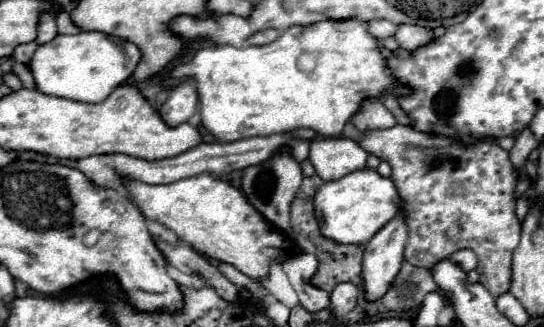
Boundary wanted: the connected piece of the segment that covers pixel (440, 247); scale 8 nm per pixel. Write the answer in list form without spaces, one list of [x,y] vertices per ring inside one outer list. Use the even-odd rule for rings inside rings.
[[[348,121],[340,137],[356,141],[368,153],[390,163],[392,167],[390,179],[394,181],[398,195],[404,199],[406,223],[410,229],[410,237],[404,249],[404,259],[410,265],[430,269],[440,259],[446,259],[460,249],[472,249],[478,255],[478,273],[482,275],[480,283],[490,291],[490,295],[500,297],[504,291],[510,289],[512,253],[520,243],[520,221],[514,213],[516,209],[514,191],[520,179],[520,171],[512,165],[508,151],[504,151],[494,141],[478,141],[472,145],[464,145],[458,139],[418,133],[408,125],[396,125],[390,129],[374,129],[374,131],[358,131]]]

